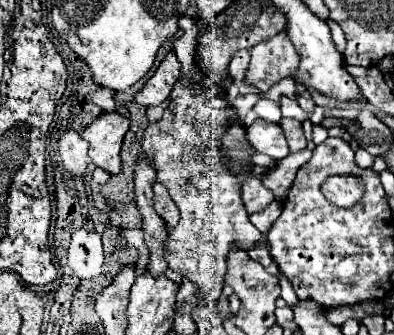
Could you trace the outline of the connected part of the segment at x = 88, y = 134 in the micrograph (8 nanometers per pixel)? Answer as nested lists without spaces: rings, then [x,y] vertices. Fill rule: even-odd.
[[[112,112],[100,114],[94,122],[90,122],[80,136],[90,142],[90,160],[104,168],[110,174],[120,172],[120,146],[122,138],[128,132],[130,122],[128,118]]]

